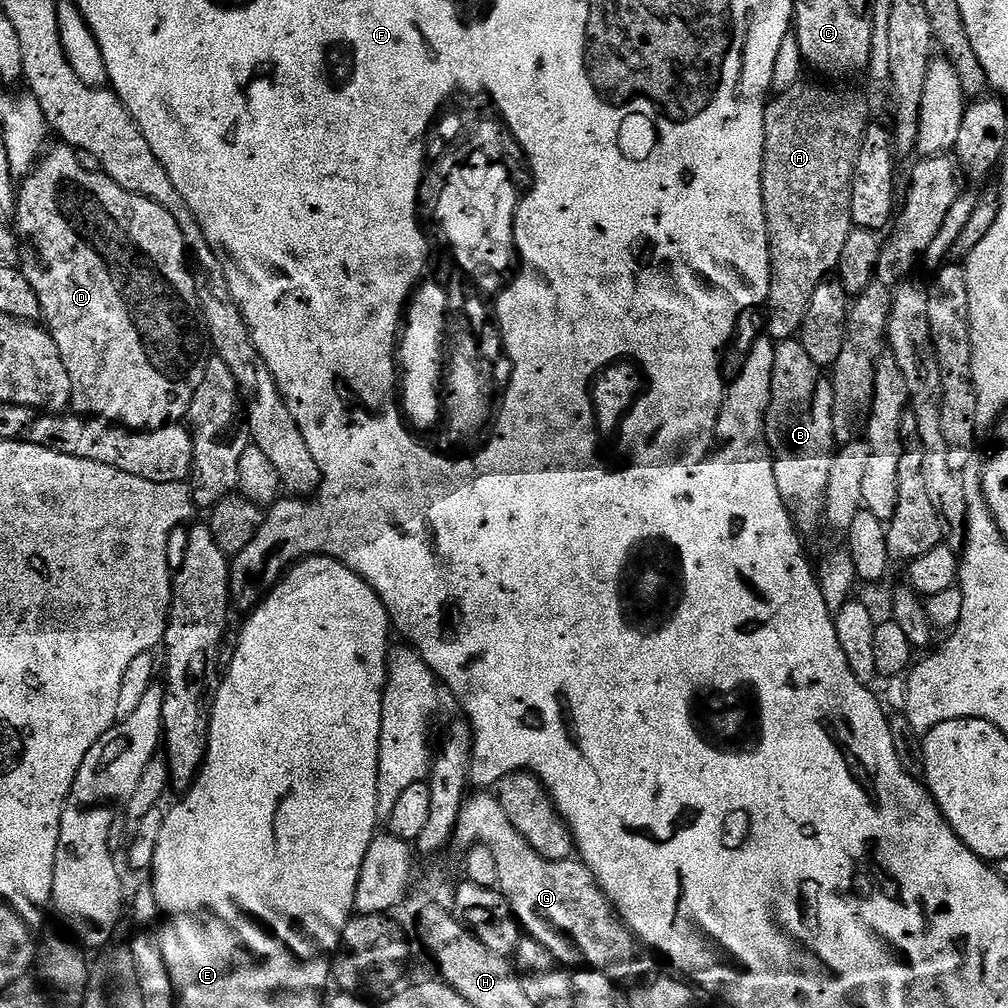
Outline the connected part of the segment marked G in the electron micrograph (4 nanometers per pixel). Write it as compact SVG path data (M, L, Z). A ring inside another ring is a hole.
M476 790L465 799L462 810L458 814L454 844L457 844L461 850L473 848L475 844L490 846L494 859L498 862L498 891L506 898L506 902L510 902L510 910L514 910L521 929L531 939L542 942L542 946L546 946L546 950L550 950L550 954L554 954L554 958L561 965L583 966L588 970L604 972L617 982L623 982L636 975L644 978L651 973L648 971L652 968L653 957L625 926L616 912L616 907L608 901L606 894L598 886L594 874L586 867L583 860L542 858L542 854L538 854L538 850L534 850L534 846L530 846L526 838L522 838L522 834L514 830L514 826L510 826L510 818L506 818L506 810L502 810L502 806L491 791Z

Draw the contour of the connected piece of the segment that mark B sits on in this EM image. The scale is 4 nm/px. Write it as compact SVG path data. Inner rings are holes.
M799 339L781 340L775 345L776 353L774 354L774 370L772 371L772 385L770 386L770 402L768 411L764 414L764 438L768 441L768 447L774 457L772 465L774 466L774 478L778 482L778 490L788 506L788 513L791 514L796 522L796 527L805 537L812 536L819 528L822 528L824 519L824 495L826 494L826 484L830 482L830 466L832 465L832 454L834 451L834 422L832 421L832 381L822 377L821 368L810 359L810 354L802 350Z

